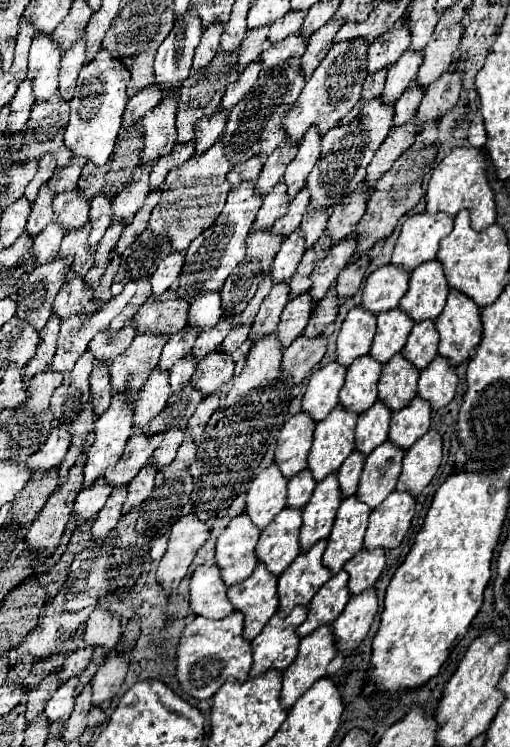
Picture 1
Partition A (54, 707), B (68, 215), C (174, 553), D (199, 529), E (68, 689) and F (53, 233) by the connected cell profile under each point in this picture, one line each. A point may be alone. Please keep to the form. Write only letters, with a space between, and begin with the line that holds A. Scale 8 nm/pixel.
A E
B
C D
F

